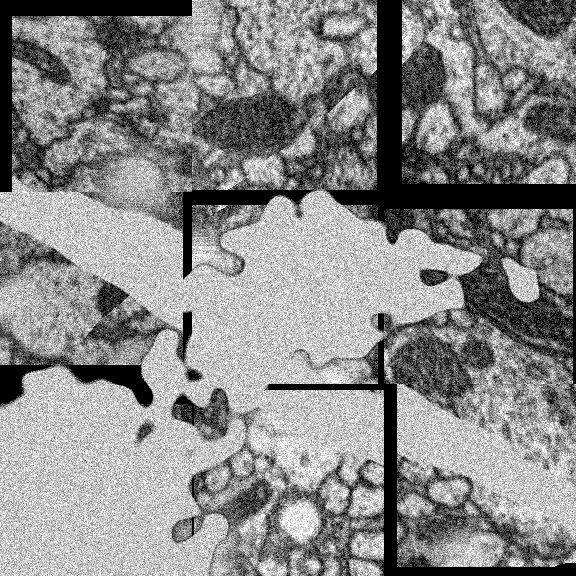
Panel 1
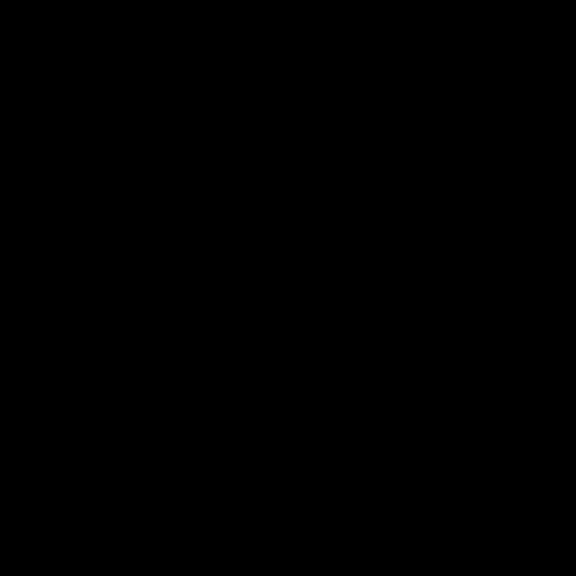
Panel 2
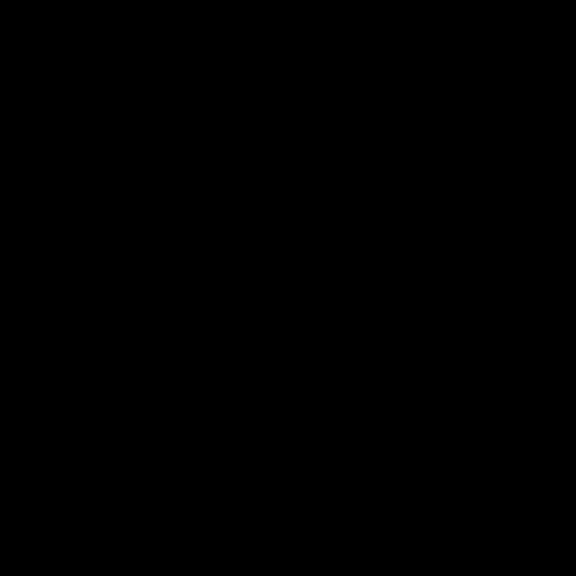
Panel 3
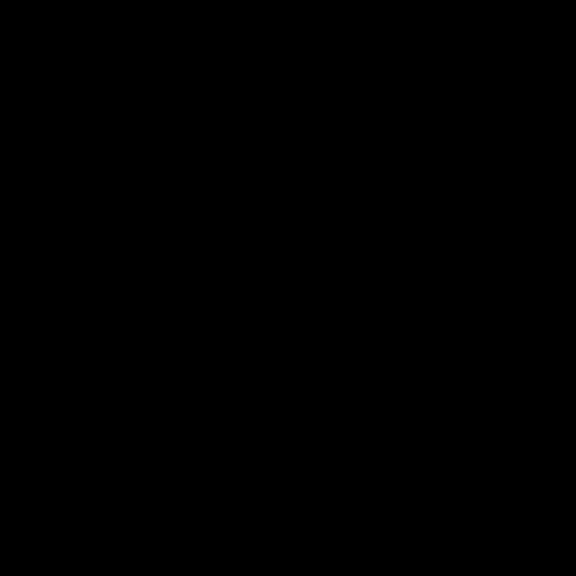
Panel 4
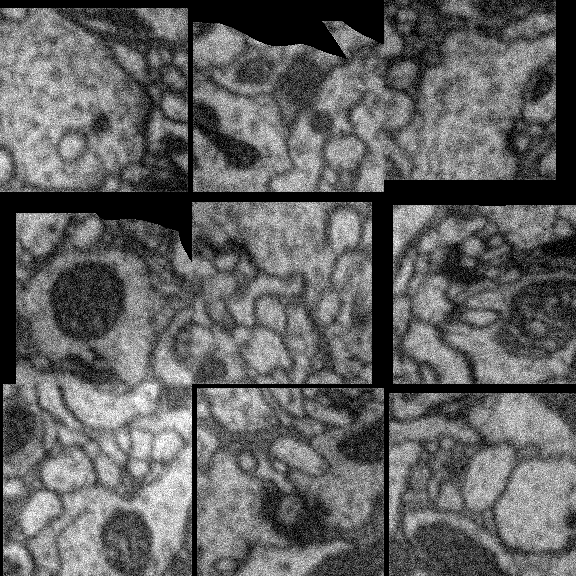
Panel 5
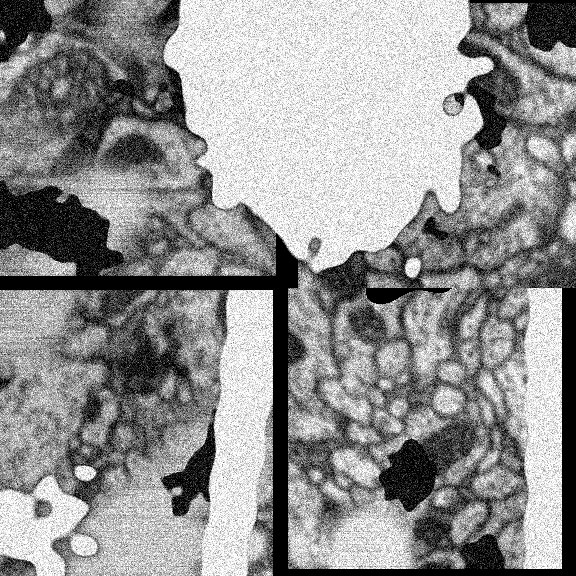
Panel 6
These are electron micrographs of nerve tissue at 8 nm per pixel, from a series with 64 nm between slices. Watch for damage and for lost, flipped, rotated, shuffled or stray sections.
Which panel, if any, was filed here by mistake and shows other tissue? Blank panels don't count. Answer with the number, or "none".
none

